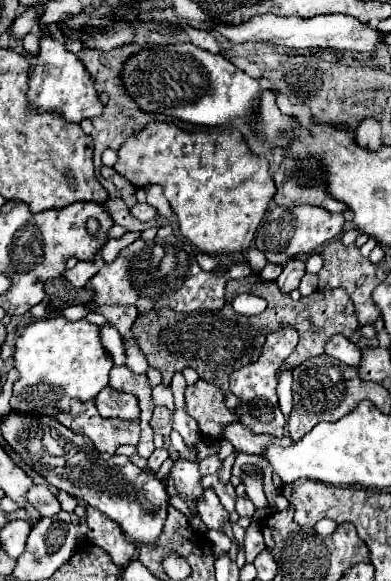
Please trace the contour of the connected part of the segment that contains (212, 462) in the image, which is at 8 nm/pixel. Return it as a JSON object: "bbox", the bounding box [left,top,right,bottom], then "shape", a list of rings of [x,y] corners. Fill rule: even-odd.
{"bbox":[199,454,222,476],"shape":[[[217,454],[208,456],[199,464],[199,471],[202,476],[216,473],[222,465],[222,461],[218,458]]]}

